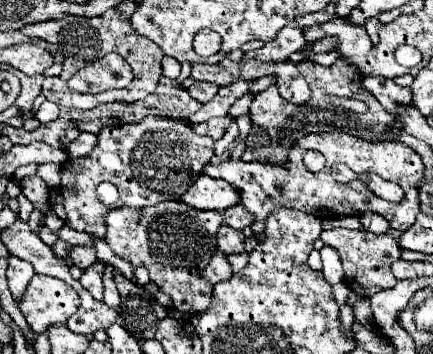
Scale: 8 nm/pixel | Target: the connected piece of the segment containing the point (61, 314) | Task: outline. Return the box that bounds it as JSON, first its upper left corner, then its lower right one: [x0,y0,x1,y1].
[17,274,79,332]

